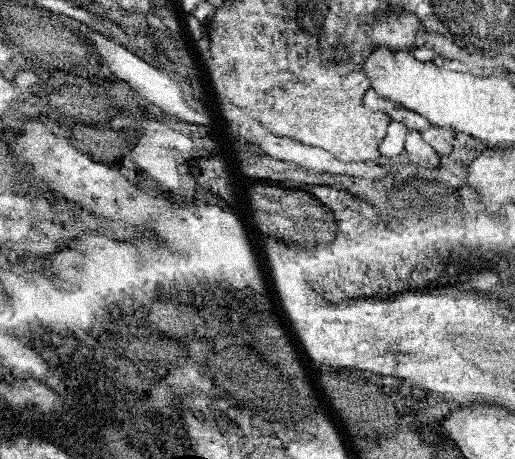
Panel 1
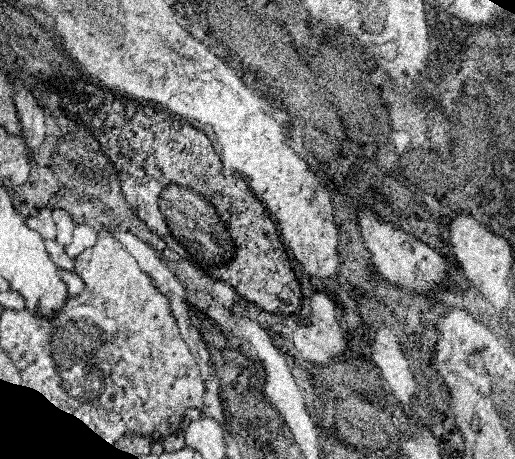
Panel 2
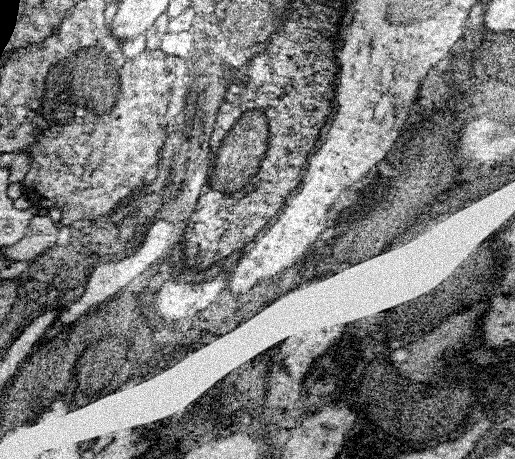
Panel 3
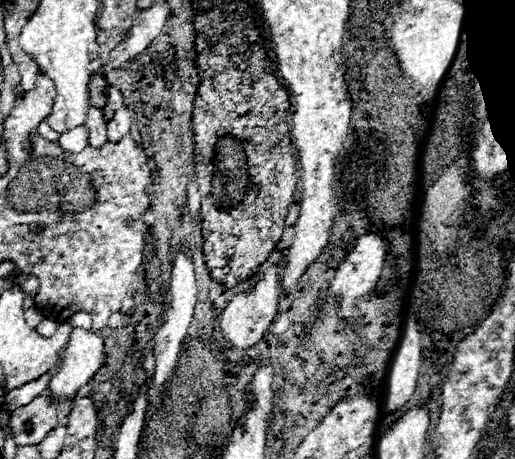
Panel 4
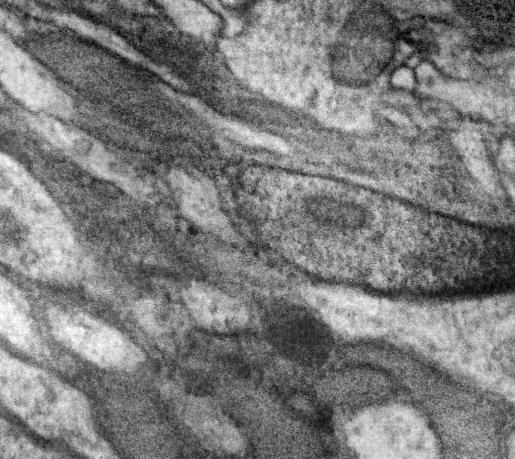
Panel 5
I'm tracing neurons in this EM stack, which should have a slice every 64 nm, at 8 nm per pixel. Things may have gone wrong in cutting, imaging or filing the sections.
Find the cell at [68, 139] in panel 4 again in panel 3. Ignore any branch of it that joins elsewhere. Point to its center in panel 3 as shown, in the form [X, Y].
[132, 48]

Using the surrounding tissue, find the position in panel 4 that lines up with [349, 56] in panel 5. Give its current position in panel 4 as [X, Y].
[68, 198]

